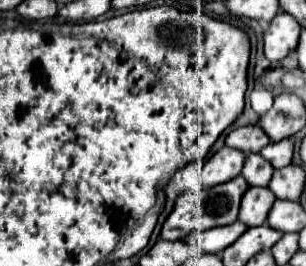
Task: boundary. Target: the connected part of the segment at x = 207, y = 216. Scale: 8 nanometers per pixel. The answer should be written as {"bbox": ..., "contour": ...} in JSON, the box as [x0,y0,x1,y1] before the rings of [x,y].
{"bbox":[161,175,249,241],"contour":[[[239,175],[239,177],[231,179],[229,183],[203,189],[195,195],[181,195],[177,199],[177,207],[173,207],[171,215],[163,223],[161,239],[177,241],[177,239],[183,239],[187,233],[193,233],[193,231],[205,231],[205,229],[213,229],[213,227],[221,227],[221,225],[231,225],[233,221],[237,221],[239,201],[241,201],[243,193],[247,191],[247,187],[249,187],[249,183]]]}

